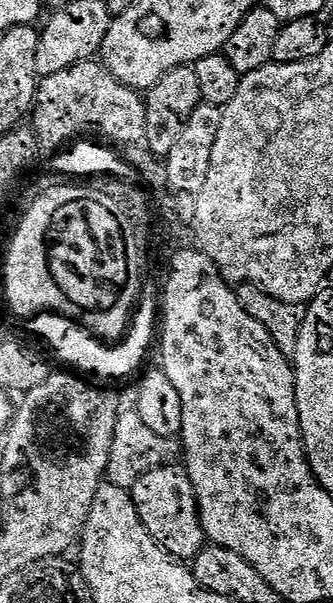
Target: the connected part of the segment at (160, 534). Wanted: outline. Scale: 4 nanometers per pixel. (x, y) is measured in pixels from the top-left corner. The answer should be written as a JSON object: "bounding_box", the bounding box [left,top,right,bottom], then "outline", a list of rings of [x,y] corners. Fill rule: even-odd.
{"bounding_box":[129,462,208,562],"outline":[[[167,462],[145,472],[133,488],[129,489],[129,494],[140,514],[140,522],[144,522],[144,530],[148,530],[154,541],[177,560],[190,562],[201,554],[208,541],[200,522],[192,478],[185,466],[174,463]]]}

